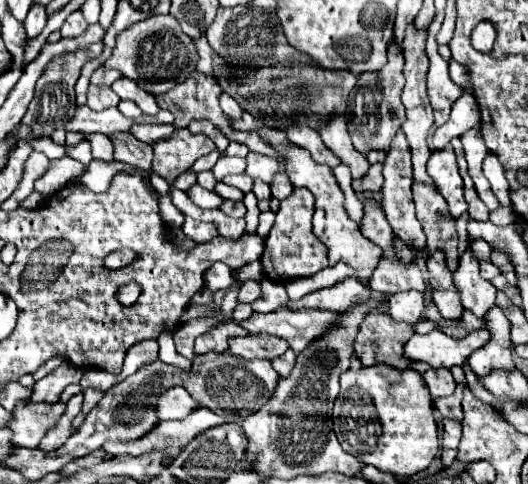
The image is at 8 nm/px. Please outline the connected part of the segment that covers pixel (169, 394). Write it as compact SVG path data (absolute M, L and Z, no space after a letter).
M173 387L173 389L165 391L157 399L155 405L157 405L157 413L159 413L161 421L181 419L181 417L187 417L191 411L199 409L199 403L183 387Z

